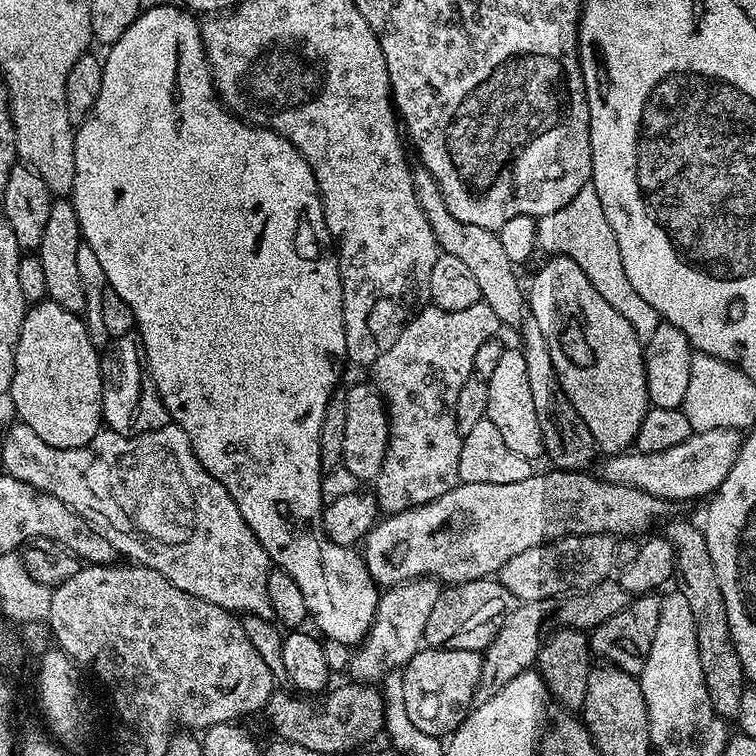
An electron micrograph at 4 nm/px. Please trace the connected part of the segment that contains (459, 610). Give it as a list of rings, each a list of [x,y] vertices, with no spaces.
[[[485,578],[483,580],[471,580],[465,584],[453,584],[441,591],[438,602],[430,610],[430,618],[426,618],[426,630],[424,631],[424,644],[430,648],[453,648],[454,650],[474,650],[483,653],[488,647],[488,641],[496,633],[496,629],[505,616],[509,616],[517,606],[517,599],[506,586],[502,586],[499,579]]]

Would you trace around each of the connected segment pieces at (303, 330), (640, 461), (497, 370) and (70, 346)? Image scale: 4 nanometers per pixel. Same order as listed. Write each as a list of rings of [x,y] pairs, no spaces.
[[[176,6],[176,8],[145,7],[140,15],[136,17],[136,21],[130,26],[130,30],[126,30],[126,34],[122,34],[122,38],[115,40],[107,49],[108,57],[105,55],[102,60],[104,73],[102,74],[102,90],[98,90],[98,102],[94,102],[90,114],[74,132],[76,137],[76,141],[74,142],[74,186],[70,193],[70,199],[76,211],[78,222],[80,223],[80,235],[83,243],[88,244],[90,250],[94,250],[94,255],[98,258],[102,270],[106,270],[108,287],[116,291],[118,298],[122,298],[122,302],[126,302],[126,306],[130,306],[130,310],[134,310],[134,318],[136,319],[135,331],[139,332],[140,340],[144,344],[144,362],[147,364],[148,373],[152,375],[154,386],[166,406],[169,421],[177,424],[186,434],[186,438],[192,447],[192,453],[198,458],[200,465],[214,479],[222,482],[222,486],[226,486],[230,498],[234,498],[234,506],[238,506],[242,518],[246,518],[246,526],[250,526],[250,530],[266,550],[269,561],[275,567],[281,568],[286,574],[290,574],[290,578],[294,578],[294,582],[298,582],[298,586],[302,590],[302,595],[306,598],[306,610],[308,611],[311,623],[314,622],[320,627],[321,633],[319,632],[319,635],[324,640],[333,640],[334,642],[342,642],[349,646],[356,646],[364,639],[364,635],[367,634],[370,626],[374,622],[374,614],[380,601],[381,589],[368,572],[368,567],[364,565],[363,555],[355,547],[347,548],[346,546],[338,546],[334,542],[330,542],[330,538],[324,533],[322,517],[326,500],[323,490],[320,489],[322,469],[320,466],[320,451],[318,450],[318,430],[322,430],[322,414],[326,414],[326,406],[330,402],[333,392],[337,391],[339,384],[336,383],[340,380],[340,367],[345,367],[346,364],[346,330],[344,329],[344,319],[342,318],[342,302],[344,299],[342,298],[340,266],[336,259],[334,245],[328,234],[328,227],[324,221],[320,191],[318,190],[316,179],[310,170],[310,166],[302,158],[300,151],[289,140],[282,138],[276,132],[271,132],[268,128],[257,128],[255,124],[250,124],[247,120],[242,120],[240,117],[232,115],[221,104],[219,96],[216,95],[216,88],[212,84],[212,71],[208,69],[208,60],[204,57],[204,43],[200,37],[201,25],[198,23],[198,20],[196,24],[195,19],[197,17],[191,11],[185,10],[180,6]]]
[[[737,429],[730,430],[706,430],[705,432],[693,432],[690,438],[686,438],[686,442],[673,446],[670,450],[662,450],[658,454],[642,454],[635,450],[627,452],[618,452],[608,454],[599,461],[600,472],[599,479],[617,484],[618,486],[634,486],[648,494],[654,494],[667,500],[675,502],[675,500],[694,500],[698,496],[703,498],[711,497],[718,486],[722,486],[722,482],[726,478],[726,474],[730,472],[730,466],[734,466],[734,462],[740,453],[740,445],[742,436]]]
[[[519,347],[508,348],[492,364],[492,373],[486,376],[488,382],[488,401],[486,410],[487,420],[494,422],[494,426],[502,433],[502,439],[509,444],[510,450],[522,454],[522,458],[533,462],[539,461],[544,456],[544,443],[542,442],[542,430],[538,427],[538,414],[534,410],[534,401],[530,394],[530,381],[526,375],[526,358]]]
[[[45,298],[25,311],[15,349],[12,375],[12,407],[15,419],[30,426],[30,430],[34,430],[34,434],[38,434],[42,442],[55,448],[77,448],[89,444],[102,428],[102,378],[101,353],[90,338],[87,324],[77,313]]]

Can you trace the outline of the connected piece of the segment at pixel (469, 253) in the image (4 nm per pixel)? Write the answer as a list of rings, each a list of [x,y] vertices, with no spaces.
[[[423,166],[413,171],[412,181],[418,198],[418,206],[422,206],[422,214],[426,214],[426,222],[430,222],[434,230],[434,238],[438,242],[440,251],[462,258],[466,270],[474,274],[474,282],[478,282],[481,301],[488,304],[490,310],[494,310],[494,314],[498,314],[501,325],[519,326],[523,324],[526,315],[526,292],[523,287],[520,289],[520,280],[516,277],[517,265],[512,264],[510,258],[506,258],[499,235],[490,228],[458,222],[458,218],[450,214],[440,193],[440,187]]]

